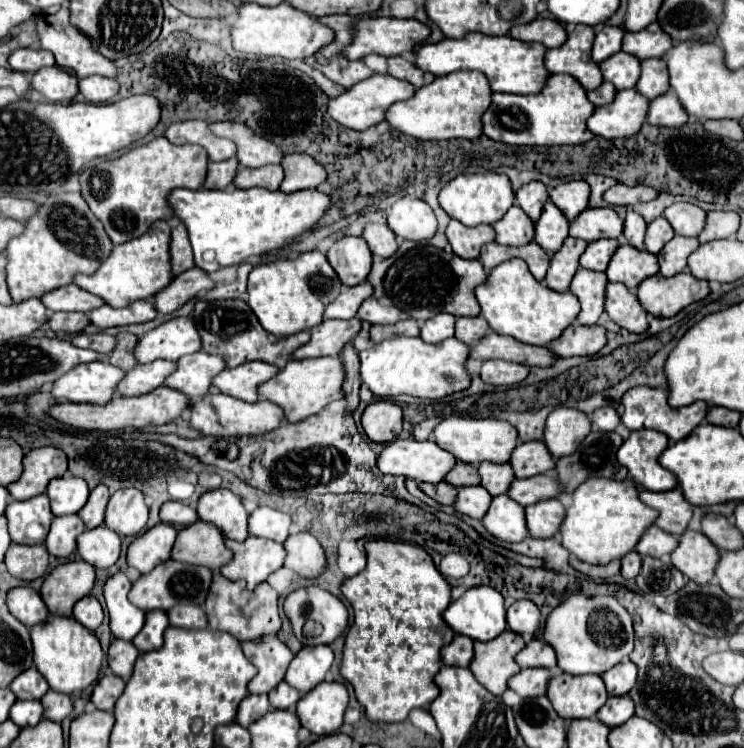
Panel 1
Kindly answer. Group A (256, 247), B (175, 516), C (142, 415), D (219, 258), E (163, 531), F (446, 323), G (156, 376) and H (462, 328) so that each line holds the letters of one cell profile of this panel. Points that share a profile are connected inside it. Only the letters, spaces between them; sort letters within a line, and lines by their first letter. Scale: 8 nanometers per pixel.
A D
B
C
E
F
G
H

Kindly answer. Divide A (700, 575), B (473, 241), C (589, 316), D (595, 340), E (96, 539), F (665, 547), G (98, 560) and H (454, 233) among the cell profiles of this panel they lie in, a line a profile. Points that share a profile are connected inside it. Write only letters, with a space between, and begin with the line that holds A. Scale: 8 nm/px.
A
B H
C
D
E G
F

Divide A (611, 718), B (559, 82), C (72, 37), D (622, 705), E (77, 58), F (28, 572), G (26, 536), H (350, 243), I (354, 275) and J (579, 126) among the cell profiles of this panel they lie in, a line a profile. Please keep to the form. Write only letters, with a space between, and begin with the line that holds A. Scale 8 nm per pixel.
A D
B J
C E
F
G
H I

